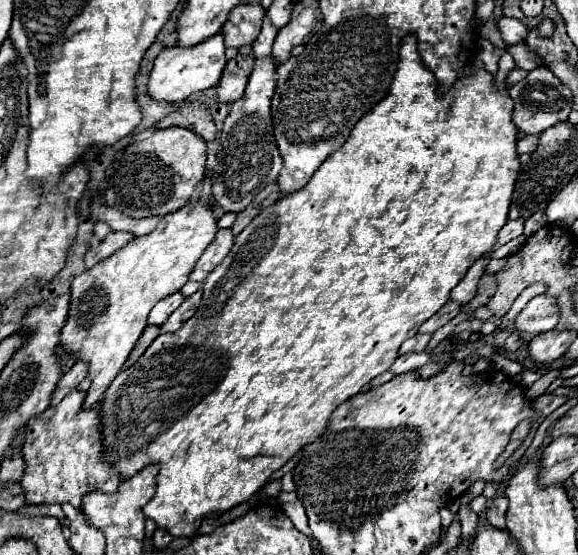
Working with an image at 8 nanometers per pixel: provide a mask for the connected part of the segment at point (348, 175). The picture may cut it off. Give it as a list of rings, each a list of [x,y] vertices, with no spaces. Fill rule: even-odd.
[[[406,35],[402,39],[400,63],[390,85],[390,93],[374,107],[374,111],[366,113],[366,117],[356,123],[350,139],[338,151],[334,151],[326,163],[318,167],[316,175],[308,181],[306,187],[292,195],[280,197],[278,203],[262,211],[262,215],[254,217],[252,223],[236,237],[228,257],[206,277],[198,313],[194,313],[192,319],[188,319],[176,333],[158,335],[144,351],[144,355],[132,367],[124,369],[106,389],[98,411],[102,421],[100,435],[104,459],[112,469],[120,473],[120,481],[128,481],[148,465],[160,467],[156,477],[156,493],[150,503],[146,503],[144,515],[152,519],[160,529],[170,531],[172,537],[192,535],[190,527],[202,515],[222,515],[232,507],[248,501],[294,453],[306,447],[306,443],[322,437],[330,413],[346,399],[358,395],[362,387],[376,375],[390,369],[398,357],[402,341],[406,341],[410,335],[416,335],[418,327],[450,301],[450,291],[460,283],[466,271],[496,245],[498,231],[508,221],[508,207],[512,203],[514,183],[520,171],[516,155],[518,129],[512,123],[512,99],[506,91],[506,85],[494,87],[494,77],[484,69],[479,59],[475,58],[468,63],[454,87],[440,97],[436,95],[436,79],[432,71],[422,65],[422,59],[416,51],[416,37]],[[110,433],[120,433],[112,445]]]

